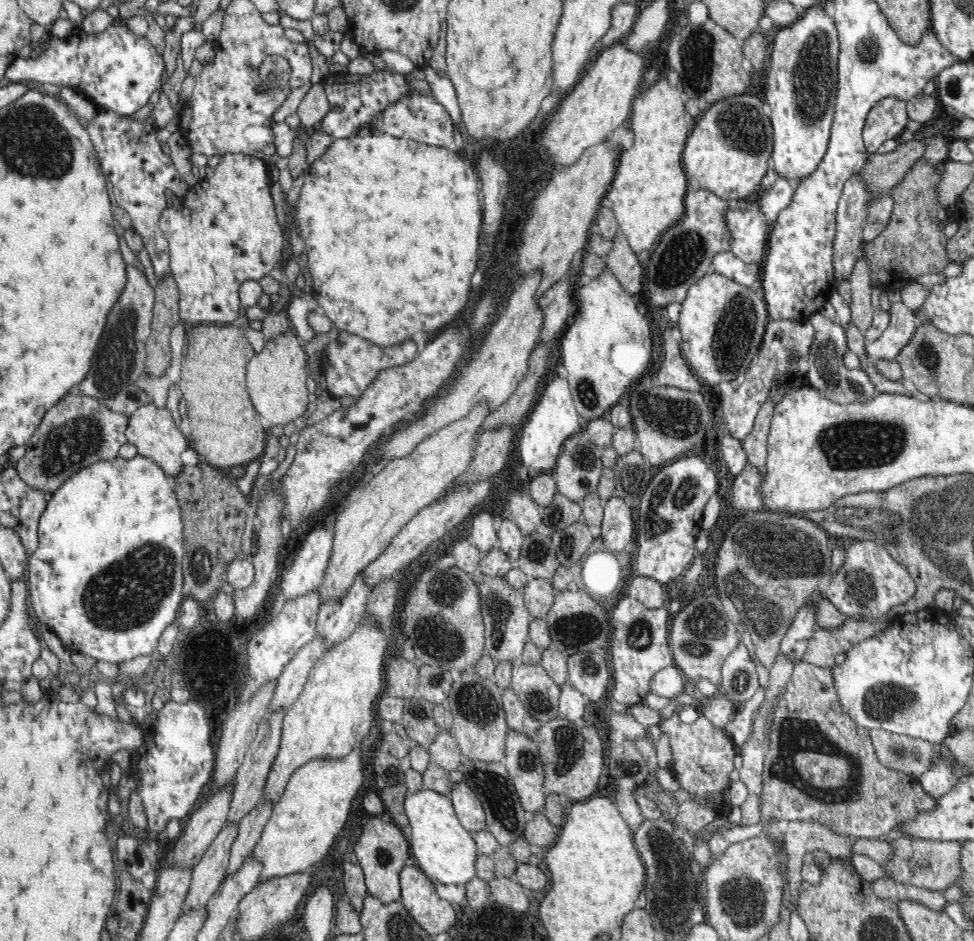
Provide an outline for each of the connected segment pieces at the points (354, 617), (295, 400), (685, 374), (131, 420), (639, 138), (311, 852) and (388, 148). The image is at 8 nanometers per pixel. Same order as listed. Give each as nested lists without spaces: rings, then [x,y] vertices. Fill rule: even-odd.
[[[358,573],[346,593],[335,601],[326,601],[319,608],[316,636],[324,637],[326,649],[338,641],[347,641],[355,627],[364,623],[364,608],[372,589],[364,585]]]
[[[292,330],[265,342],[262,352],[255,354],[250,360],[246,370],[247,392],[256,413],[268,430],[271,426],[282,426],[284,430],[289,431],[294,426],[296,418],[305,418],[309,405],[306,389],[308,374],[307,355],[303,343]]]
[[[670,332],[664,334],[664,360],[656,374],[656,384],[660,387],[673,386],[683,388],[684,391],[702,393],[702,381],[687,364],[681,352],[681,346]]]
[[[143,396],[141,404],[136,404],[134,410],[128,414],[128,428],[126,428],[126,437],[130,443],[137,448],[137,454],[141,454],[155,464],[158,464],[164,473],[172,480],[180,475],[185,466],[180,459],[180,454],[190,447],[189,440],[176,427],[172,414],[168,408],[158,409],[154,402],[144,403],[148,397]]]
[[[659,79],[654,85],[646,88],[642,94],[638,92],[633,100],[632,112],[628,123],[634,133],[633,147],[622,149],[618,158],[618,168],[614,180],[605,195],[605,202],[610,205],[621,232],[636,254],[650,254],[658,244],[662,232],[670,226],[678,224],[684,218],[684,196],[688,179],[682,167],[682,152],[693,128],[694,120],[684,111],[684,100],[680,95],[680,87],[672,87],[667,79]]]
[[[360,745],[342,758],[314,759],[292,773],[282,796],[274,804],[260,841],[250,854],[262,863],[258,884],[312,869],[337,844],[350,820],[352,804],[364,790],[366,760]]]
[[[373,132],[362,138],[356,133],[334,141],[326,152],[307,166],[304,184],[297,199],[297,218],[301,237],[305,242],[308,268],[312,277],[313,292],[321,311],[333,322],[338,333],[350,333],[378,347],[394,347],[412,341],[415,334],[424,332],[428,342],[433,340],[454,320],[462,317],[472,298],[472,276],[478,270],[478,234],[482,221],[482,196],[474,168],[454,149],[430,146],[417,141],[396,139],[384,132]]]

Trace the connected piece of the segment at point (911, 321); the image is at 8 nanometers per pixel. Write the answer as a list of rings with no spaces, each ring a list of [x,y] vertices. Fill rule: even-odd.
[[[890,288],[887,294],[890,300],[890,324],[879,340],[867,342],[865,347],[872,360],[896,360],[899,352],[913,340],[922,323],[920,318],[914,317],[913,311],[902,303],[898,290]]]

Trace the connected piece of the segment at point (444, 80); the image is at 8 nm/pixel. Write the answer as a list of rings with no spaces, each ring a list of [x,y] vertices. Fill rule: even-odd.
[[[430,66],[424,68],[424,70],[425,79],[430,86],[430,92],[432,92],[433,97],[447,108],[451,119],[453,120],[454,128],[457,128],[458,131],[465,136],[466,131],[462,126],[463,120],[461,119],[461,108],[458,104],[458,97],[452,81],[448,76],[438,76],[436,70],[432,69]]]

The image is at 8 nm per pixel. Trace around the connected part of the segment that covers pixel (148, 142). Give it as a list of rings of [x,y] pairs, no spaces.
[[[97,106],[97,117],[93,121],[84,122],[87,132],[91,137],[91,142],[94,145],[98,160],[105,176],[105,179],[112,184],[112,192],[114,193],[114,200],[120,208],[124,208],[131,218],[131,228],[133,228],[140,236],[143,242],[143,247],[146,248],[152,268],[154,268],[155,278],[162,280],[164,274],[171,274],[172,267],[170,267],[170,251],[168,250],[168,241],[164,236],[163,230],[159,227],[162,211],[168,206],[168,196],[166,190],[172,192],[181,198],[186,191],[189,190],[191,181],[184,178],[176,168],[174,161],[170,155],[162,151],[162,146],[158,143],[157,132],[159,130],[155,121],[144,122],[130,121],[129,116],[120,116],[113,110],[105,107]]]

